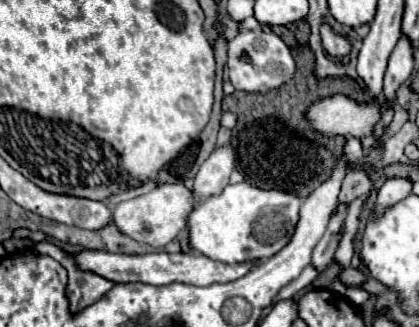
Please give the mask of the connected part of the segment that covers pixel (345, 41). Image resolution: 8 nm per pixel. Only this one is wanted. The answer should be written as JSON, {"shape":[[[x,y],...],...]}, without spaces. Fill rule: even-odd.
{"shape":[[[323,23],[321,25],[321,41],[323,41],[323,47],[327,49],[329,55],[341,59],[343,55],[351,53],[351,41],[347,35],[339,35],[329,23]]]}

